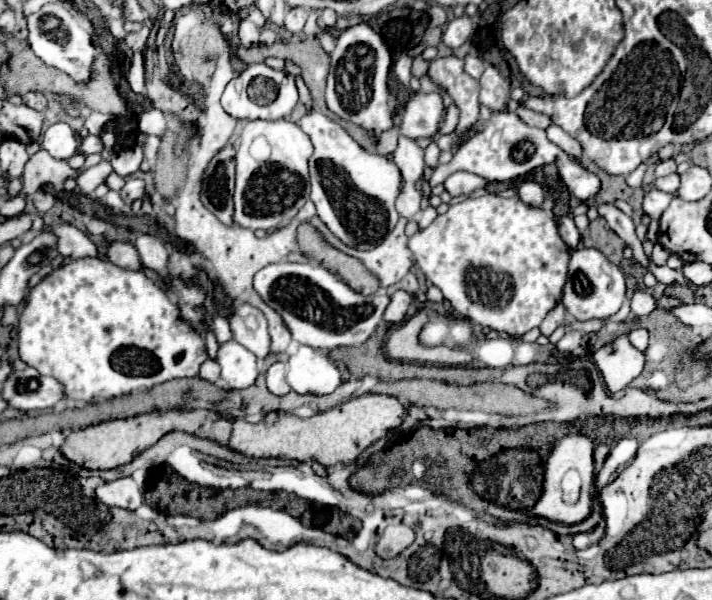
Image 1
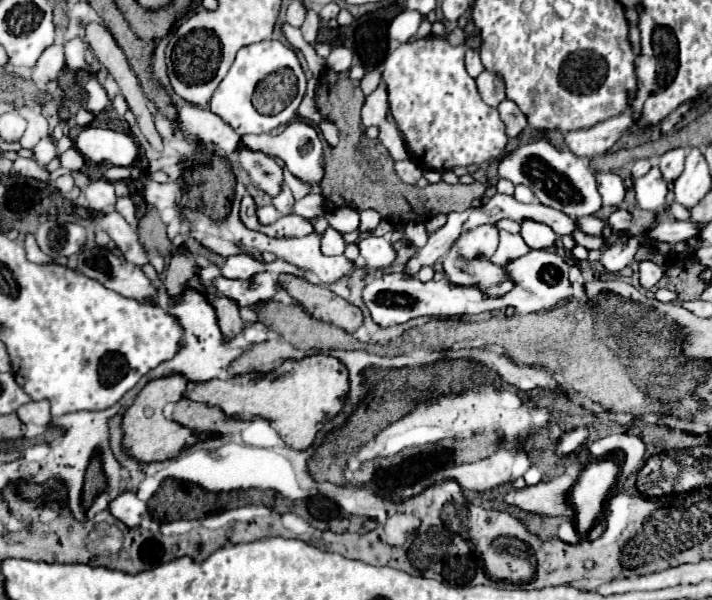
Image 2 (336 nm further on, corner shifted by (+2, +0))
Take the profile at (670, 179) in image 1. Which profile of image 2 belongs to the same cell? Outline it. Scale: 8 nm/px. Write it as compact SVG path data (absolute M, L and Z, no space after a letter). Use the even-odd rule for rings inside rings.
M677 147L677 149L671 149L671 151L663 153L661 157L657 157L657 165L667 183L673 183L681 175L683 165L685 165L685 155L687 155L687 151Z

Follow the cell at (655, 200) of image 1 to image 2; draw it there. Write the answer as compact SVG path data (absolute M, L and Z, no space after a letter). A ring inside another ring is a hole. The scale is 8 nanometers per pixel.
M657 165L649 169L643 177L635 179L635 193L637 193L637 205L641 209L661 209L665 205L665 195L667 195L667 181L663 179L661 171Z

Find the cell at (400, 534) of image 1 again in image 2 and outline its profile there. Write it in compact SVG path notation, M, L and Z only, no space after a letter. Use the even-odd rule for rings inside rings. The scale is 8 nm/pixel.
M397 513L387 519L381 539L389 545L403 545L405 539L419 527L419 519L409 513Z

